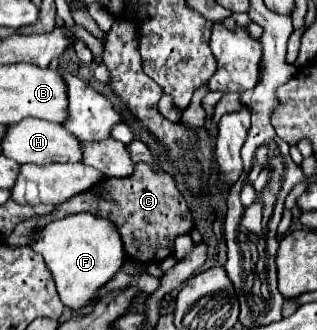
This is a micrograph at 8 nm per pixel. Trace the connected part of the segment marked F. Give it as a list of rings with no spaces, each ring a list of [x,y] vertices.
[[[81,212],[61,220],[49,222],[45,228],[35,232],[31,248],[45,258],[45,266],[51,272],[61,302],[71,310],[81,310],[99,296],[99,290],[117,274],[127,260],[121,234],[115,224],[107,218]]]

